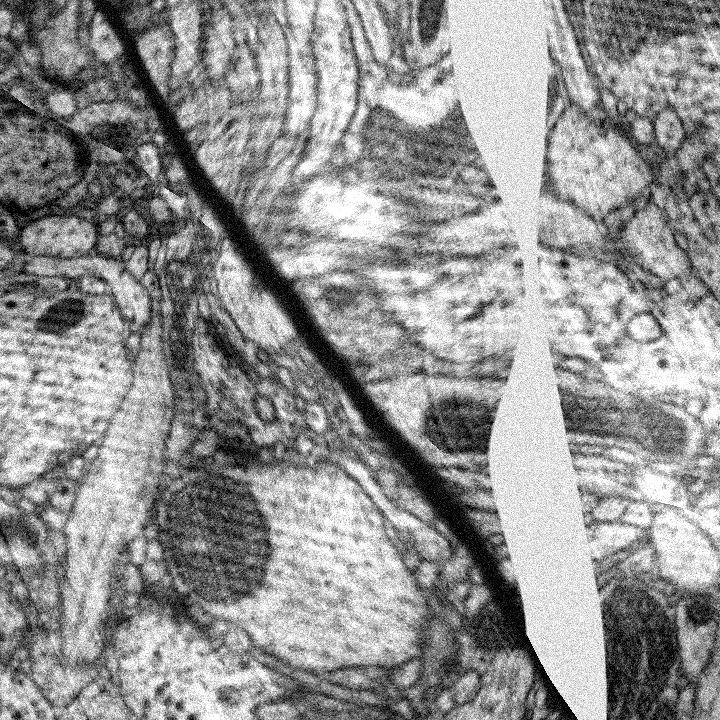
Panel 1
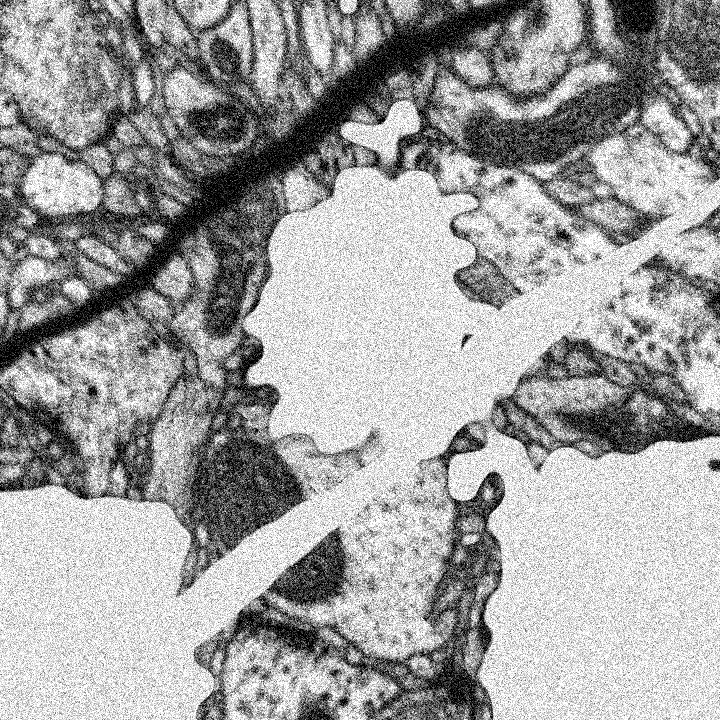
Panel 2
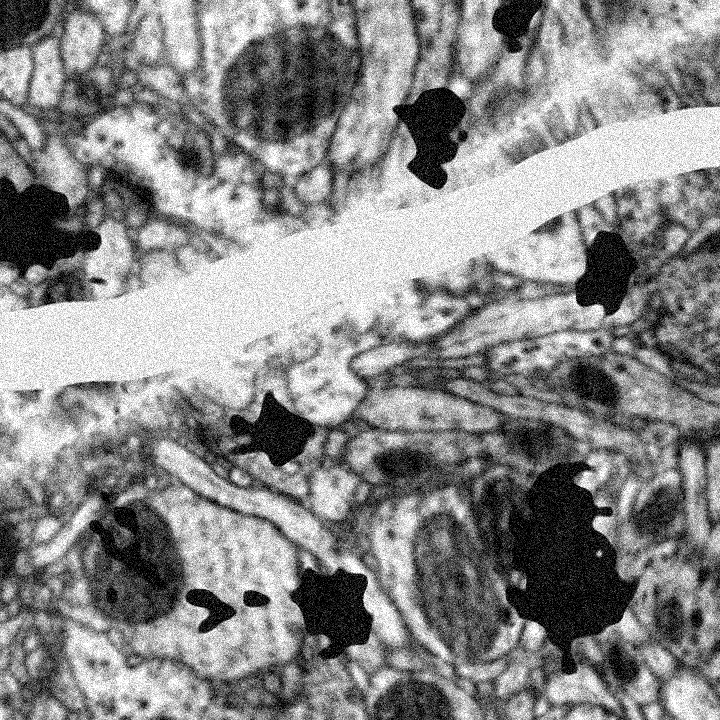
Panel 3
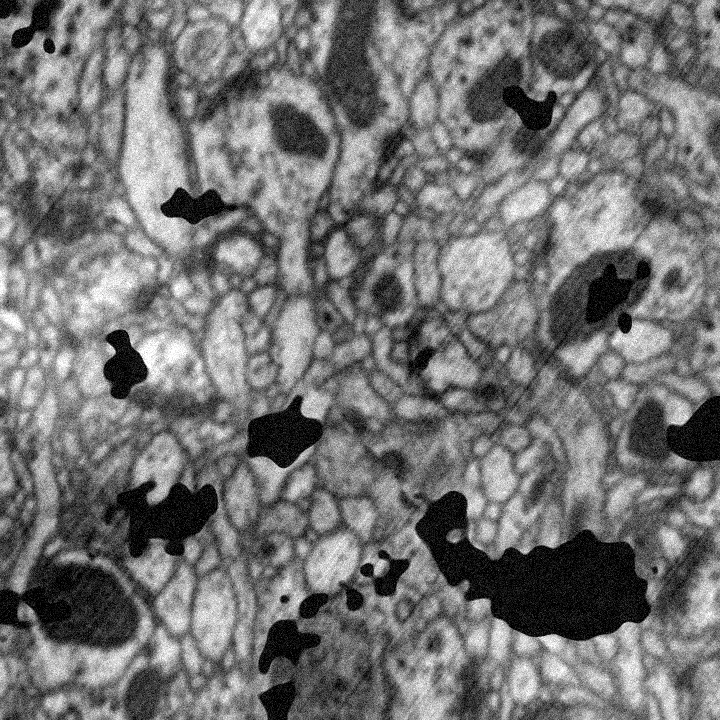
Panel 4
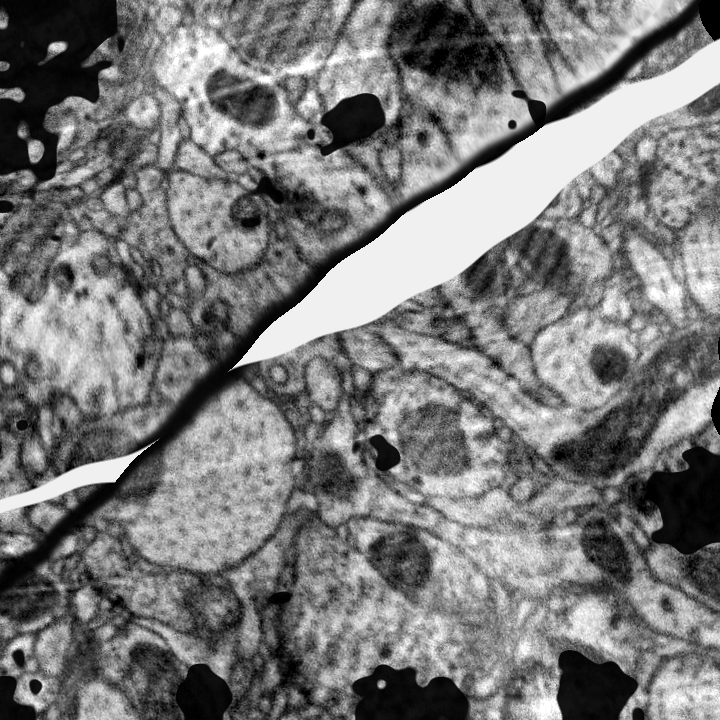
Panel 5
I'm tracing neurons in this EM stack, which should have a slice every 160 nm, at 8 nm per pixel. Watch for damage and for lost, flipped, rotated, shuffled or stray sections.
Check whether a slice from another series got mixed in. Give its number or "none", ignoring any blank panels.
4

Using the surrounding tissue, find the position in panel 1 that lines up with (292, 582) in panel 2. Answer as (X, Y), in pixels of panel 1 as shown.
(205, 567)

